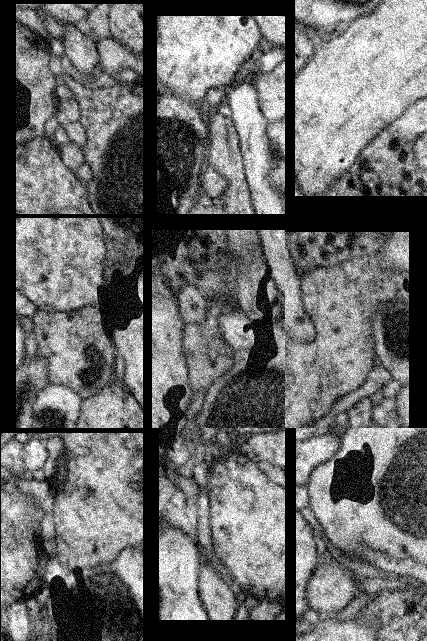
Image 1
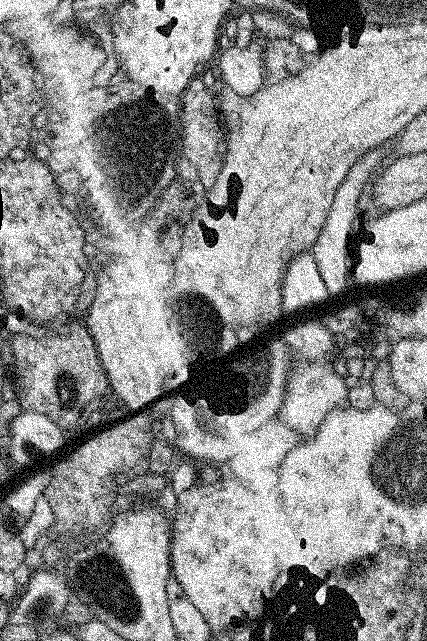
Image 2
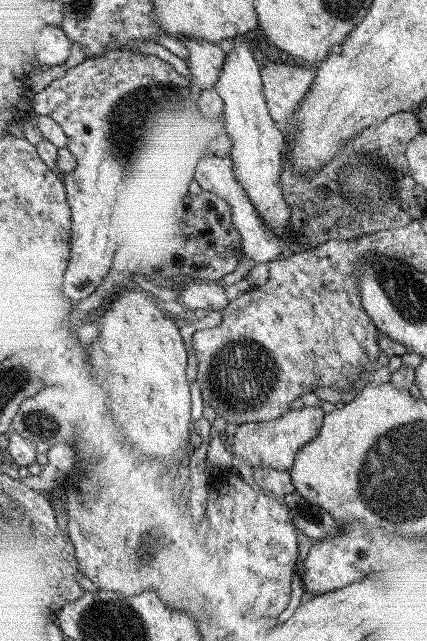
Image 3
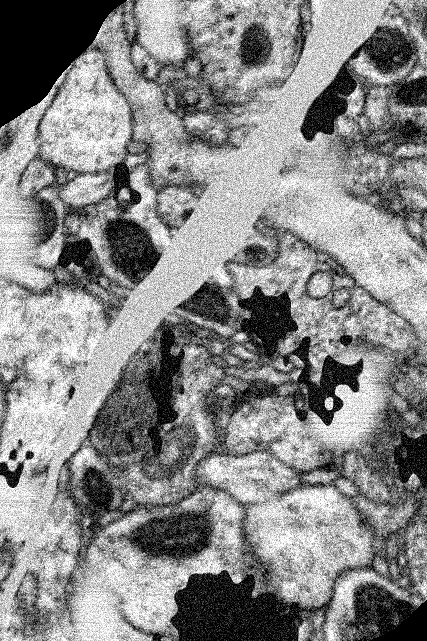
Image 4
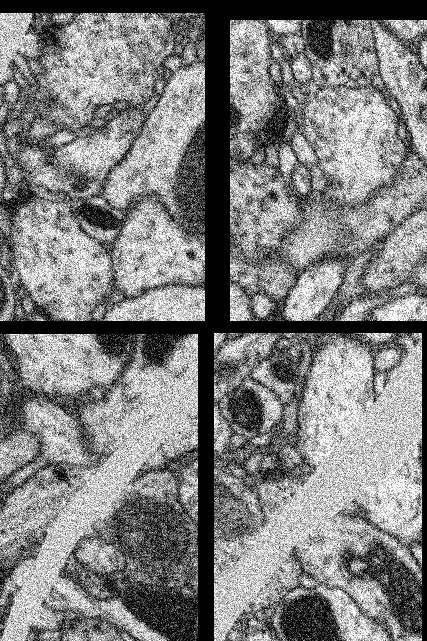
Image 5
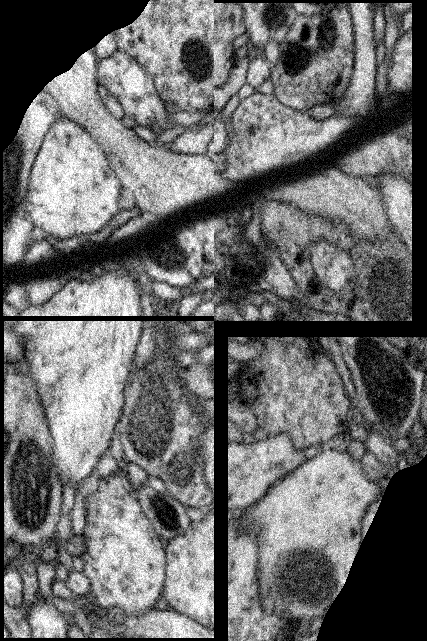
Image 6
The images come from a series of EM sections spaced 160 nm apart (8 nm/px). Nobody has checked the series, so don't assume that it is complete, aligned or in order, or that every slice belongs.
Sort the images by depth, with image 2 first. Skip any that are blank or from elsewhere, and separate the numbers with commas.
2, 1, 3, 5, 6, 4

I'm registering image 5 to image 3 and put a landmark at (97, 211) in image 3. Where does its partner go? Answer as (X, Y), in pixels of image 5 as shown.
(339, 226)

